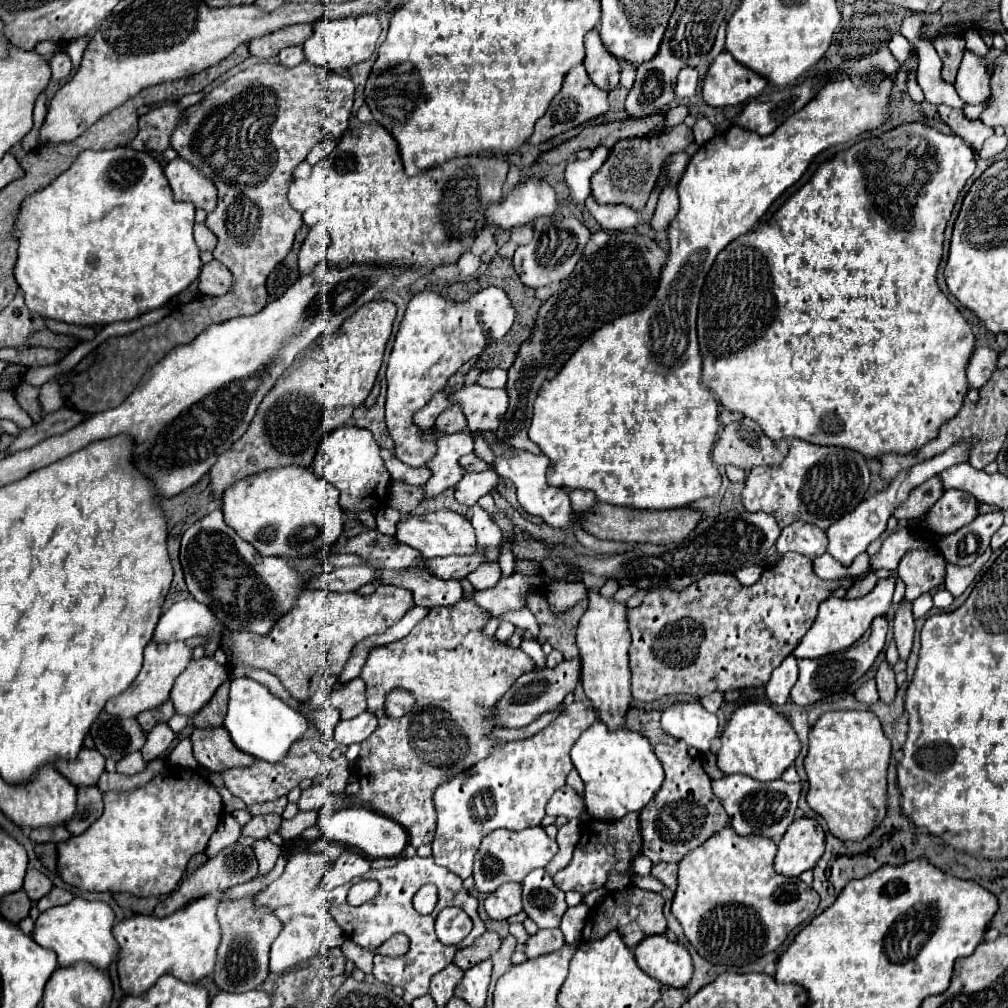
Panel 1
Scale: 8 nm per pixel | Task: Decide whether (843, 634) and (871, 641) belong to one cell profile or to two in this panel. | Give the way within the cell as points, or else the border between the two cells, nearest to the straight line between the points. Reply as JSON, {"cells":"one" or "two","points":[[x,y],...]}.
{"cells":"two","points":[[797,659],[821,658],[840,650],[846,650],[846,648],[849,648],[854,642],[862,638],[878,616],[885,616]]}

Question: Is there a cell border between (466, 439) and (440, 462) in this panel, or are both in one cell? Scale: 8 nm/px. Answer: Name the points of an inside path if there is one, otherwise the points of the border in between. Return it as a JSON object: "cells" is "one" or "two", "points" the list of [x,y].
{"cells":"one","points":[[440,460]]}

